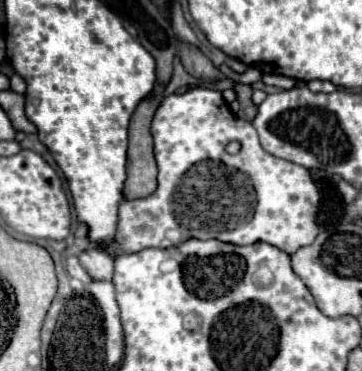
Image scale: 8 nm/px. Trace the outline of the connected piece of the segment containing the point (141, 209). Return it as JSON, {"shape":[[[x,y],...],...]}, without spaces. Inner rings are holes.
{"shape":[[[195,87],[183,95],[167,95],[155,113],[151,133],[159,165],[159,187],[145,199],[123,201],[119,205],[117,243],[121,253],[135,253],[145,247],[177,247],[189,239],[219,239],[233,245],[263,241],[293,255],[297,249],[311,245],[319,235],[317,209],[321,193],[311,181],[309,171],[267,153],[261,147],[255,127],[233,115],[219,91]],[[231,141],[241,143],[241,149],[235,155],[225,151]]]}

